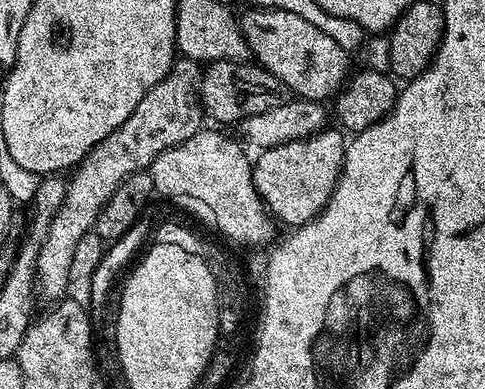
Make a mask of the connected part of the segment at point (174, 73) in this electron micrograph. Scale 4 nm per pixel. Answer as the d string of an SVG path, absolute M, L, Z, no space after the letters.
M174 60L173 66L169 68L168 75L159 79L159 83L155 83L155 87L151 87L151 91L147 91L147 95L143 95L143 99L139 99L139 107L135 107L135 111L131 111L131 115L127 115L124 123L115 131L111 131L111 135L107 135L107 139L100 141L82 159L80 165L72 170L71 176L73 178L68 178L65 188L65 202L53 216L45 236L40 238L41 246L37 252L37 285L39 286L40 296L42 293L49 300L49 303L59 302L68 294L69 268L71 267L71 259L75 259L75 247L78 245L79 239L83 239L83 235L94 232L103 207L111 199L111 195L115 195L119 183L123 183L133 173L146 172L152 166L153 160L159 155L163 155L163 151L167 151L201 132L203 110L199 86L202 72L202 66L196 61Z

